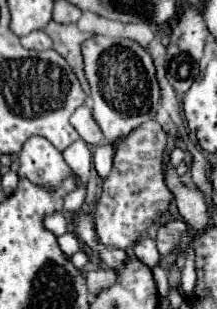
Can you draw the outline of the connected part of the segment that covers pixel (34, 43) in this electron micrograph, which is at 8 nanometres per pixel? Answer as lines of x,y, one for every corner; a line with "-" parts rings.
33,31
25,37
21,37
21,45
25,49
35,49
35,51
45,51
45,49
51,49
51,37
45,35
43,31

